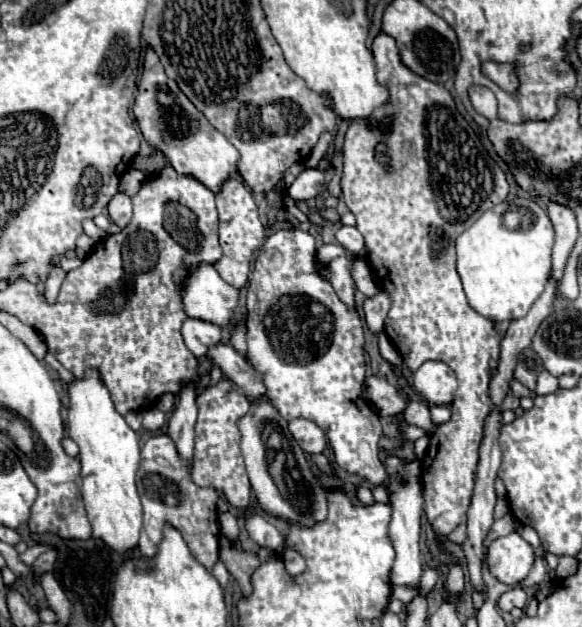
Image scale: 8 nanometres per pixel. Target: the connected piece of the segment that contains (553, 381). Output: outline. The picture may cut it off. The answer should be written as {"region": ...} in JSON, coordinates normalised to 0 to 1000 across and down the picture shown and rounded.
{"region":[[[933,592],[933,595],[926,598],[926,604],[923,604],[923,620],[919,620],[919,627],[923,627],[923,630],[943,630],[943,627],[950,627],[950,624],[957,624],[957,620],[960,620],[957,601],[950,601],[943,592]]]}

